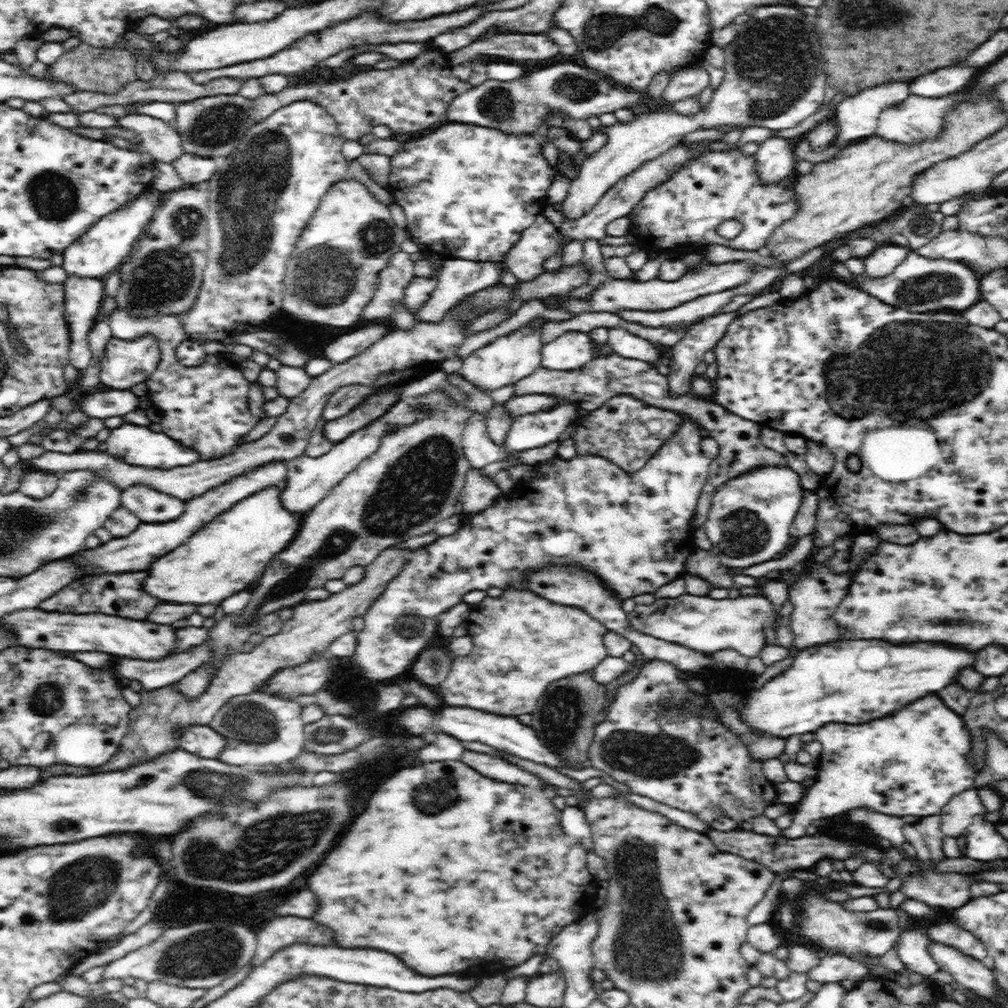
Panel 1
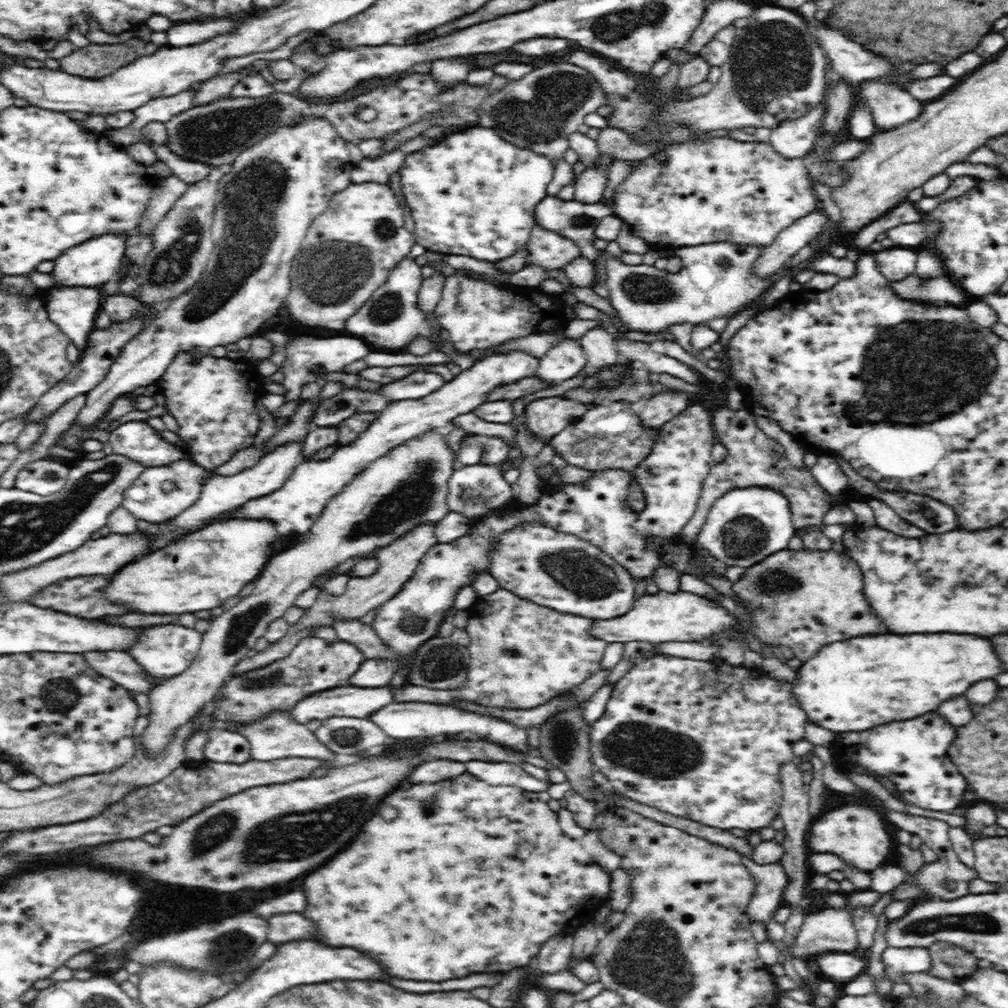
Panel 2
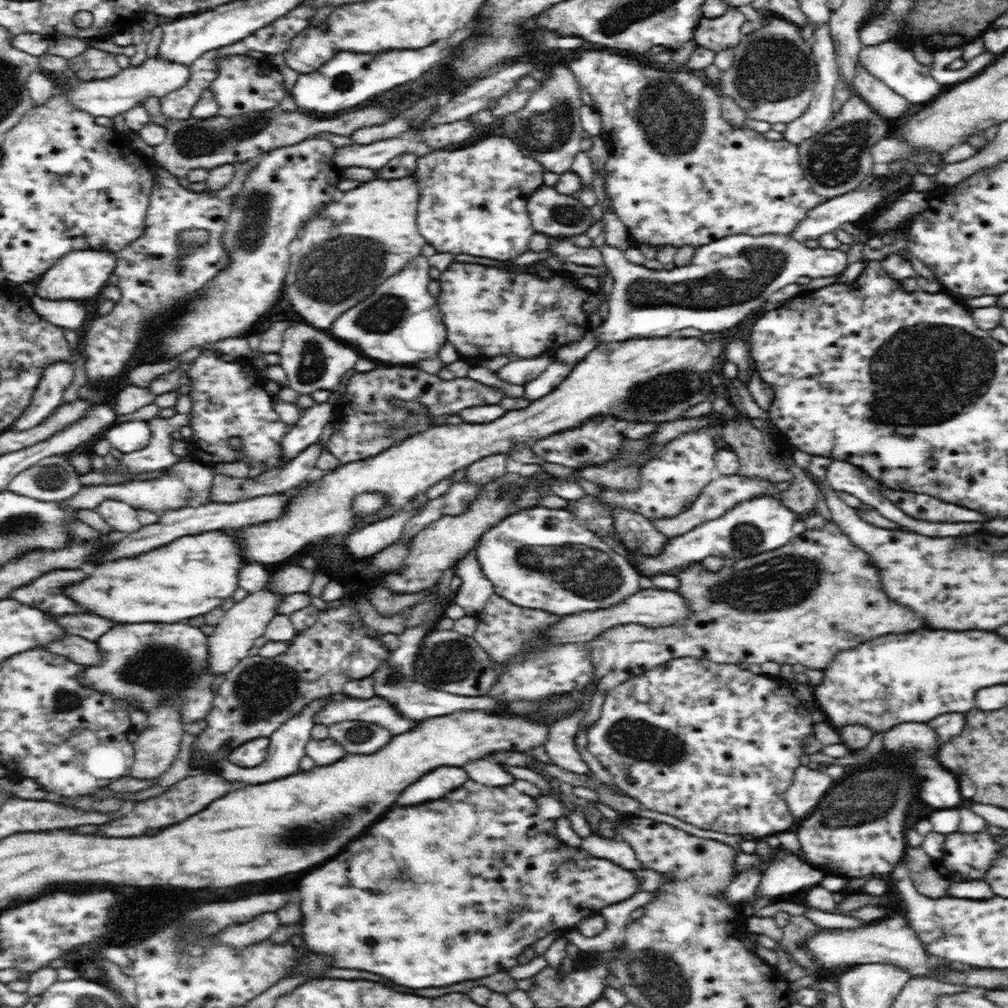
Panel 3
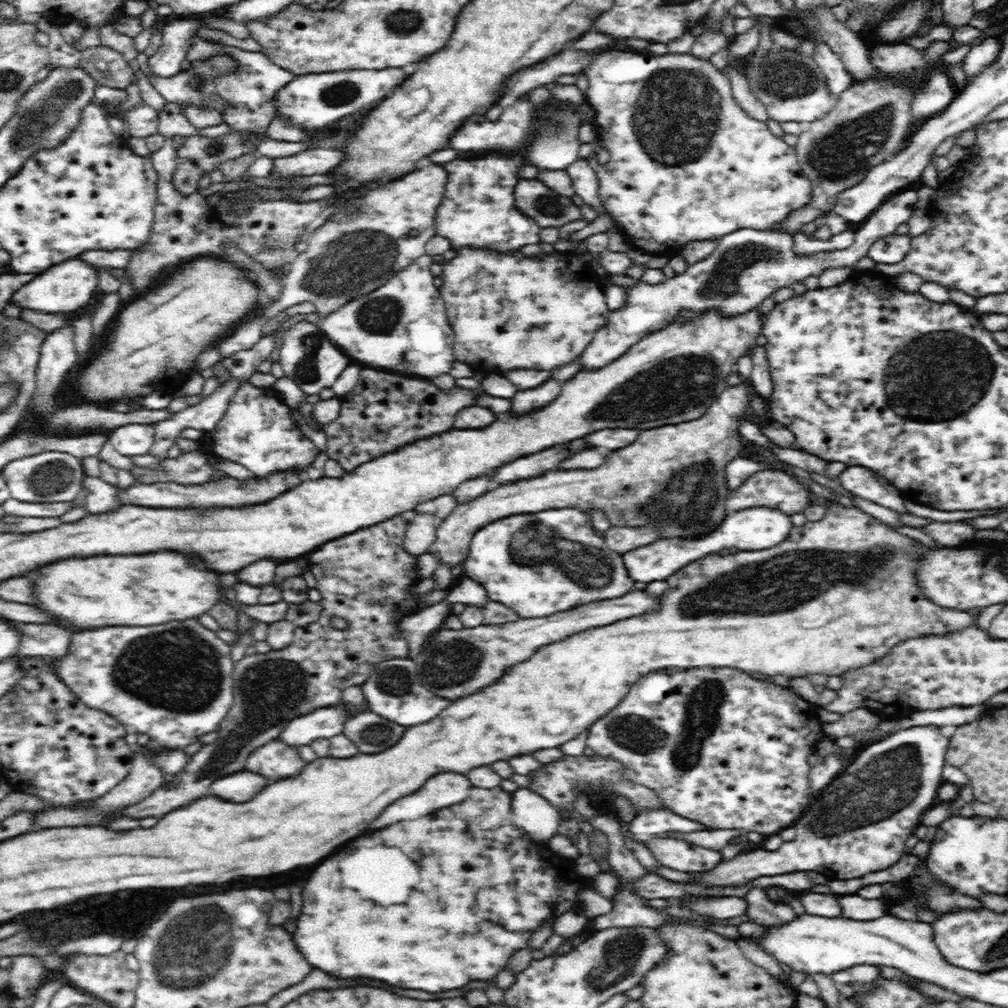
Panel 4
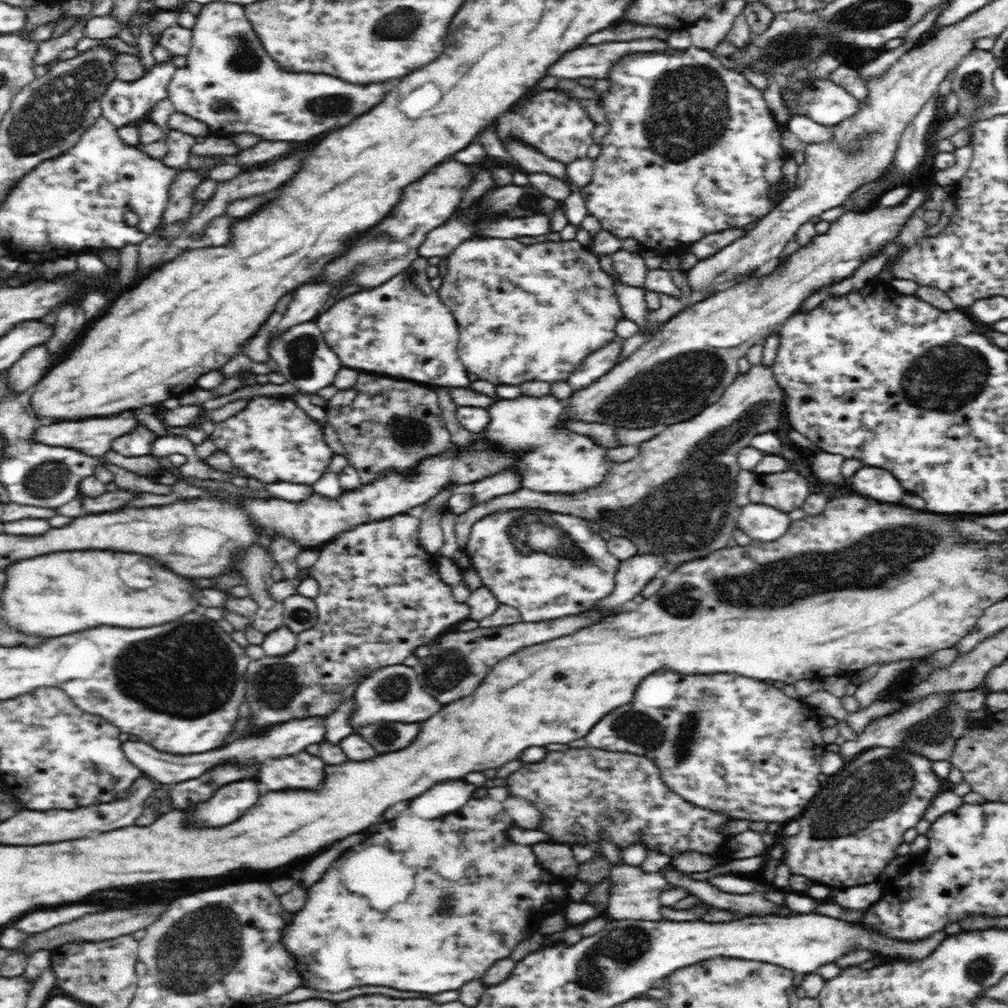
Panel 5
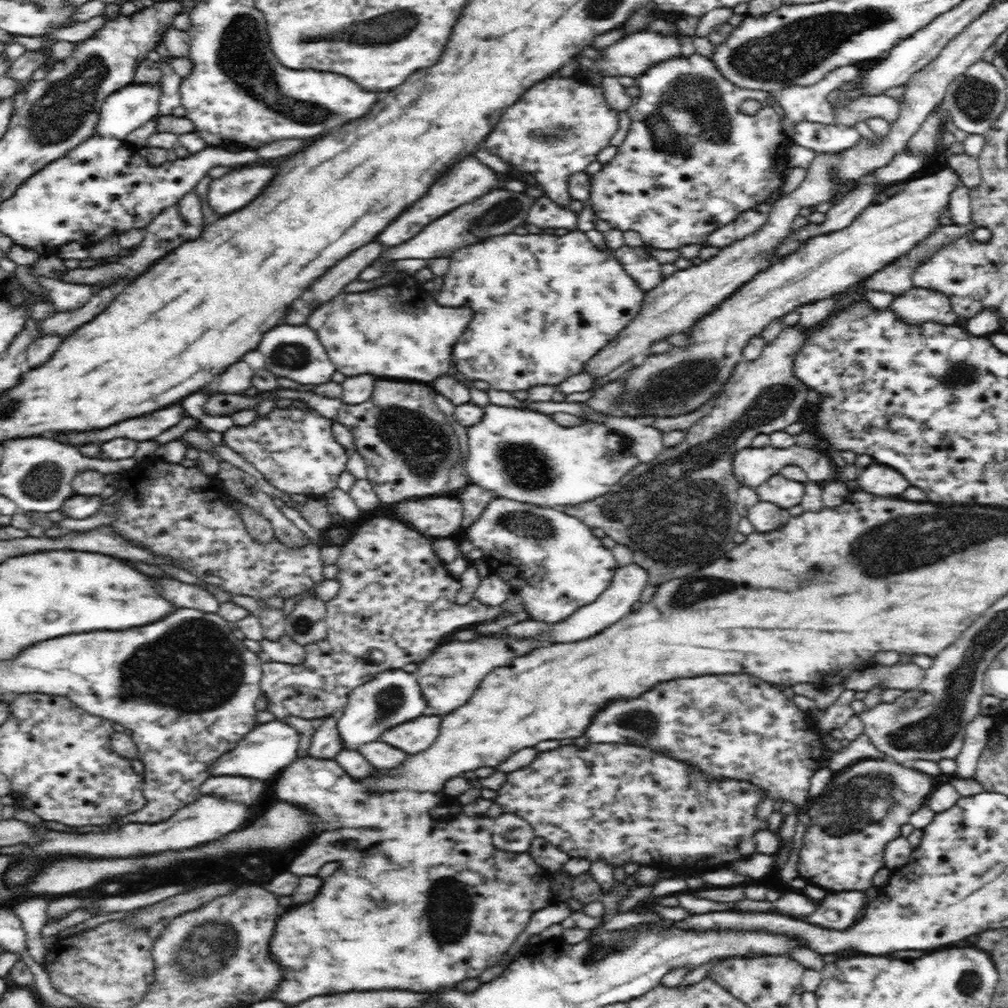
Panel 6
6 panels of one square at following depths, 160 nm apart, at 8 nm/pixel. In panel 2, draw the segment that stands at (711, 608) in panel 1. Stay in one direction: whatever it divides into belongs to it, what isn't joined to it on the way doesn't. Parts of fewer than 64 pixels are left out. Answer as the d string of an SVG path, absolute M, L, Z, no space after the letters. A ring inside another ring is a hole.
M682 590L676 593L659 591L635 600L632 610L618 618L596 619L589 633L606 643L638 641L658 645L663 642L700 642L700 638L720 634L728 622L732 622L732 616L722 606L716 606L716 602L708 602L706 598Z

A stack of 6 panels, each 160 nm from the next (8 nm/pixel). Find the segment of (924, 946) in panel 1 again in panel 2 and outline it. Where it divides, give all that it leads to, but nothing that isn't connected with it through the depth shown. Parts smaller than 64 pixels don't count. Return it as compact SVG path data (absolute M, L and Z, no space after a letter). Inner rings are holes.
M920 946L887 947L881 961L893 983L900 983L900 976L908 973L929 972L932 968L931 954Z

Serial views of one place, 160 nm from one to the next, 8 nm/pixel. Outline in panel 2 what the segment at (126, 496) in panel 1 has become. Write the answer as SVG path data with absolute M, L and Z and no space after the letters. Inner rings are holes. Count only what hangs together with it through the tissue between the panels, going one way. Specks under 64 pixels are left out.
M180 459L170 466L145 468L135 481L124 491L123 507L138 520L160 523L183 513L188 506L194 505L203 492L203 484L209 478L208 471L193 460Z

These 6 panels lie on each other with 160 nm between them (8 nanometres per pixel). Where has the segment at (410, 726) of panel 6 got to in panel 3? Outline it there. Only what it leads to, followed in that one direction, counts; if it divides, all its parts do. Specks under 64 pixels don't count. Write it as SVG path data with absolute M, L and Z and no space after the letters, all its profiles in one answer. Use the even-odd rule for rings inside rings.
M340 720L328 726L328 738L340 743L346 754L374 754L386 746L392 734L376 724L362 720Z

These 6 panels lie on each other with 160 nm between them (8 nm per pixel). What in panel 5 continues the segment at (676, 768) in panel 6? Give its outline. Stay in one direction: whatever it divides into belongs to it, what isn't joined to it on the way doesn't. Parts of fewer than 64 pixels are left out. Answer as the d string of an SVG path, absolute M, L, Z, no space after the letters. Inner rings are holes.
M570 748L566 751L548 752L542 762L524 764L518 772L508 778L510 794L525 798L542 811L543 825L541 831L549 834L556 843L588 844L598 840L598 834L608 834L610 840L618 847L626 848L634 840L643 840L650 848L658 848L664 854L702 853L714 856L728 856L726 837L718 830L728 815L719 811L704 810L694 806L670 791L664 783L655 762L628 751L607 751L587 748Z

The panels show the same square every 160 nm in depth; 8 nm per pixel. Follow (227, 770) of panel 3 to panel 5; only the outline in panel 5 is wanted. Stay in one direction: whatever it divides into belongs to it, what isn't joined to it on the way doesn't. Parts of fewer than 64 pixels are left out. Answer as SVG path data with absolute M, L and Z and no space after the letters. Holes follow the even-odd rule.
M245 779L220 786L212 798L192 808L196 810L194 822L200 826L224 826L234 822L256 802L260 786L255 780Z

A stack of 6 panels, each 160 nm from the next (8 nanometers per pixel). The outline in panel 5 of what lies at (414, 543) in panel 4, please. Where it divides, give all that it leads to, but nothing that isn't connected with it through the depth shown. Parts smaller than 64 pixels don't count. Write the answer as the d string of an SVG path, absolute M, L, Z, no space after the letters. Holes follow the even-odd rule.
M456 486L446 487L428 502L406 512L420 521L418 543L426 552L433 555L438 555L445 541L440 522L443 510L447 508L448 498L452 496L451 489L453 487Z

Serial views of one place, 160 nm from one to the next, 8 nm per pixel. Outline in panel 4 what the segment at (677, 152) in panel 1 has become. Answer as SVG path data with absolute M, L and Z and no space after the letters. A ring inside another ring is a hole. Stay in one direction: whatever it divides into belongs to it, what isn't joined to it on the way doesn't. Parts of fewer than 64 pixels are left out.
M524 179L516 186L516 206L528 214L542 228L560 228L584 219L581 207L570 197L564 197L547 188L540 180Z

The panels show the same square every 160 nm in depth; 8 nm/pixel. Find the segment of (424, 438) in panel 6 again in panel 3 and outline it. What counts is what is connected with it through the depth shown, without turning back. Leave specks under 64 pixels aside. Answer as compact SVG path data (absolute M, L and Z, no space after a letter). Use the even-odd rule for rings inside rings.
M377 367L370 372L356 373L348 381L346 393L342 402L337 406L333 419L333 434L328 438L326 448L340 460L342 465L349 462L363 461L365 458L376 456L393 447L400 440L406 439L408 430L416 424L432 424L430 416L412 414L404 408L396 408L390 404L390 398L414 400L428 408L428 414L458 414L461 410L484 404L498 404L504 398L504 392L492 386L484 386L470 378L454 378L442 380L418 367ZM390 422L400 428L390 432Z

